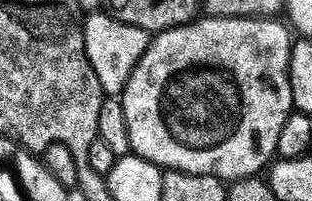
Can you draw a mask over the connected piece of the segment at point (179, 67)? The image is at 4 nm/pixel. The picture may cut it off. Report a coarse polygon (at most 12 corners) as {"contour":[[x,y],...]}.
{"contour":[[292,30],[160,33],[121,94],[131,148],[224,183],[293,116]]}

